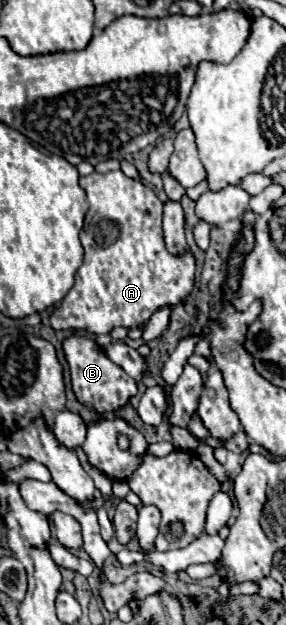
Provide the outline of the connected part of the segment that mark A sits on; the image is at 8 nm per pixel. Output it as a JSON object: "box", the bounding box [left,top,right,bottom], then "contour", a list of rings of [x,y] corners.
{"box":[50,171,194,335],"contour":[[[122,171],[110,173],[90,173],[80,177],[80,187],[88,195],[90,209],[84,217],[84,227],[80,231],[80,241],[84,245],[84,263],[76,271],[76,283],[68,295],[56,305],[50,317],[52,329],[84,329],[94,335],[110,333],[114,327],[138,327],[148,323],[150,315],[164,307],[182,303],[194,289],[194,257],[190,253],[174,257],[164,247],[162,235],[162,201],[156,193],[142,185],[138,179],[126,177]]]}

